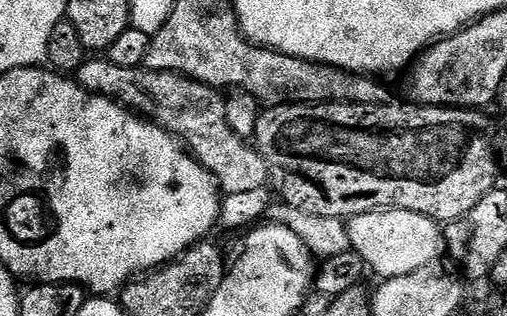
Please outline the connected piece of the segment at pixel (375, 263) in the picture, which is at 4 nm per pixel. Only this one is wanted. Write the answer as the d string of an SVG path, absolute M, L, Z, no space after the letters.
M376 210L370 214L360 214L348 219L350 244L352 250L364 260L366 267L378 274L378 279L398 278L407 276L424 266L432 266L443 254L443 230L432 218L423 216L419 212L406 210Z

